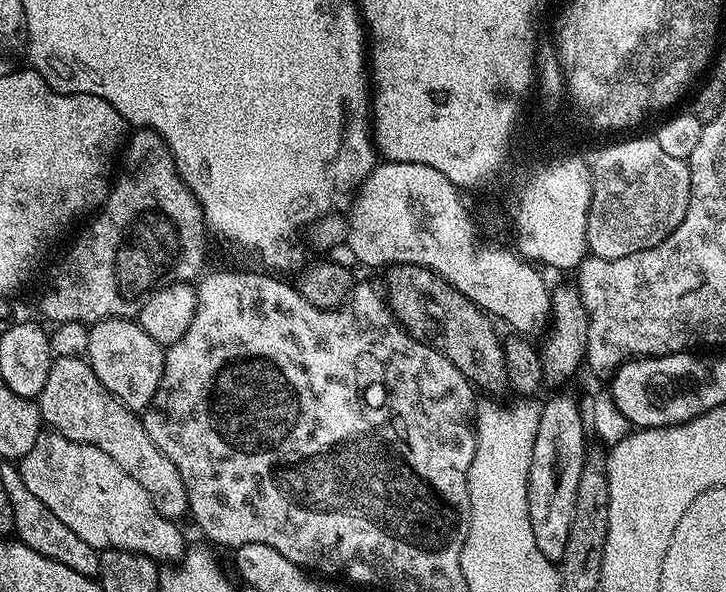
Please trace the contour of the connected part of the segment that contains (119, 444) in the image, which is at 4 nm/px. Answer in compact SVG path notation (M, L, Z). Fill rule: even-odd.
M60 356L53 365L47 391L52 392L50 424L59 435L110 454L126 474L133 476L152 495L156 509L169 520L180 522L184 515L189 515L188 490L178 466L152 441L143 419L102 384L87 359Z

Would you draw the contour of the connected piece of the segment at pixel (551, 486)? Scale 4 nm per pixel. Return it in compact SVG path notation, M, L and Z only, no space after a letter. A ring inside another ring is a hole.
M552 396L542 407L538 438L534 444L534 458L530 466L529 502L540 550L546 554L548 560L560 562L567 552L567 542L571 538L571 526L575 518L579 484L586 473L584 467L584 455L588 452L588 436L584 433L586 416L585 413L584 416L580 413L580 404L572 396Z

